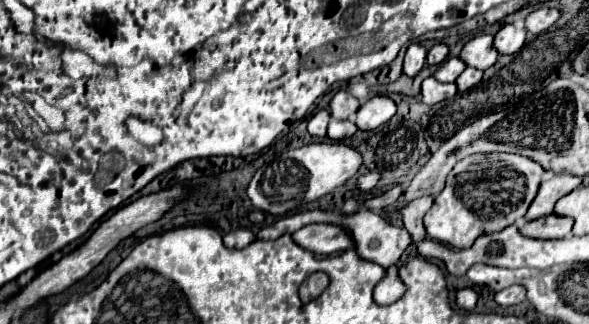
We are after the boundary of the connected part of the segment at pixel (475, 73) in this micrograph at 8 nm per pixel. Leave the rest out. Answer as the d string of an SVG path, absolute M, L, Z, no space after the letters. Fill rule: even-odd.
M466 67L466 69L462 71L462 75L456 79L458 91L460 91L460 93L464 93L464 91L472 89L474 85L478 85L478 83L480 83L480 79L482 79L482 71L472 69L472 67Z

